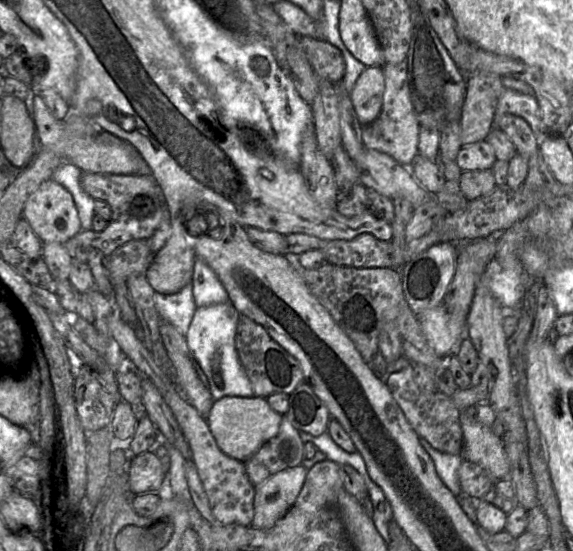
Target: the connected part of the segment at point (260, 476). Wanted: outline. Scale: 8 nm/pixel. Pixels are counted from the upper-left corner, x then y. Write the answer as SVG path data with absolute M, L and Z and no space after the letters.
M282 415L277 435L243 463L249 480L255 487L277 472L300 465L304 459L303 453L304 444L299 431L286 415Z

